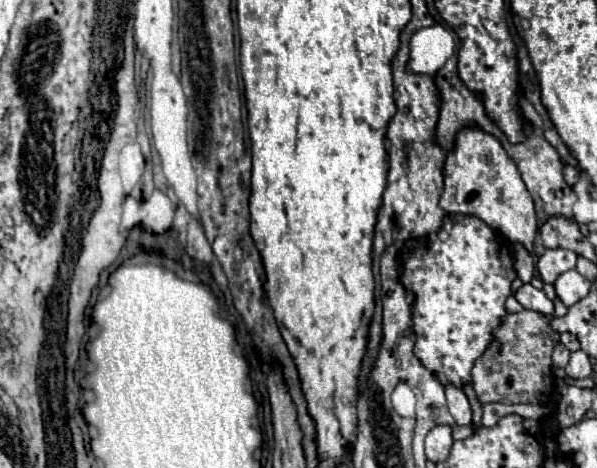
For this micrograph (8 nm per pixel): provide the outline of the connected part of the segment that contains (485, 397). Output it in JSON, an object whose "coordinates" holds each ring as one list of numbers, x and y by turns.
{"coordinates":[[522,310,518,314,506,314,500,326,492,332,492,342,486,352,474,362,472,386,482,404,546,404,554,392,552,376,552,328,550,316]]}

